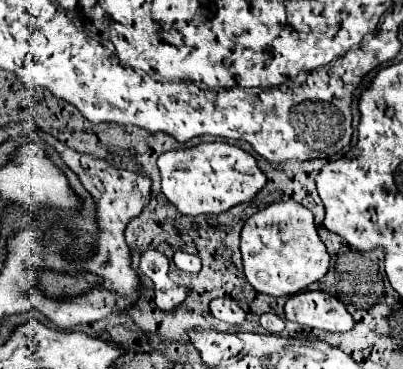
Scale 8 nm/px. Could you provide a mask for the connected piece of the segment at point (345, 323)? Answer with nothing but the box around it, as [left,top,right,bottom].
[285,291,355,331]

